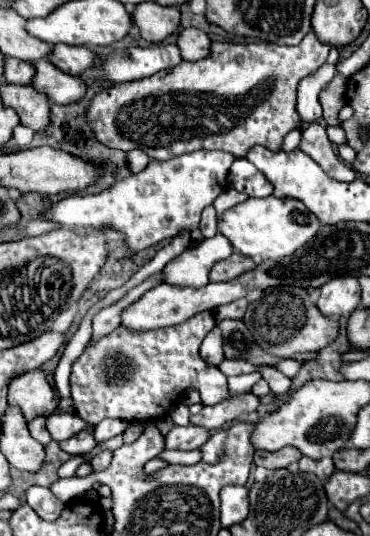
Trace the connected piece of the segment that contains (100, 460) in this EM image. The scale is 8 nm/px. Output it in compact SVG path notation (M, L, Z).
M101 451L101 453L97 453L95 457L91 457L91 467L93 467L93 473L97 473L97 471L101 471L101 469L105 469L107 465L109 465L109 461L111 461L111 451Z

